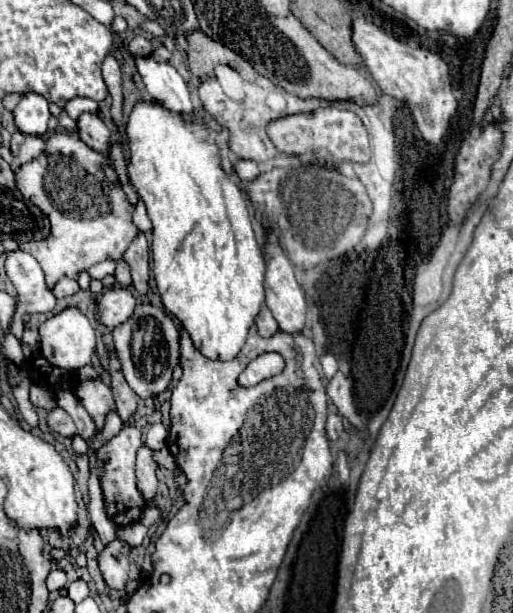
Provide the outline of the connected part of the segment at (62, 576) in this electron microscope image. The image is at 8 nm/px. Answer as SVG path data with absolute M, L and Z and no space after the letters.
M57 569L57 571L51 571L49 577L47 577L47 589L49 591L59 591L63 589L67 583L67 573L63 569Z

